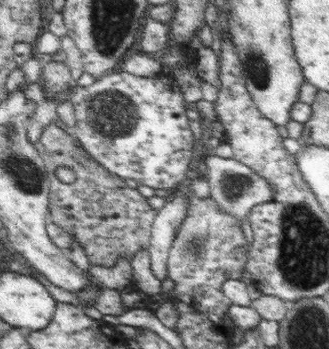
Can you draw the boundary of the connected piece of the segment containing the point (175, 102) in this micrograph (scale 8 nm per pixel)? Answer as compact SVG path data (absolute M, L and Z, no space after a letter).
M111 71L97 78L89 87L77 85L65 94L64 99L69 100L75 108L75 141L112 174L124 180L133 179L138 185L169 191L178 187L186 175L190 175L189 169L196 162L193 154L194 138L185 108L185 97L174 77L165 73L139 77L132 73Z

